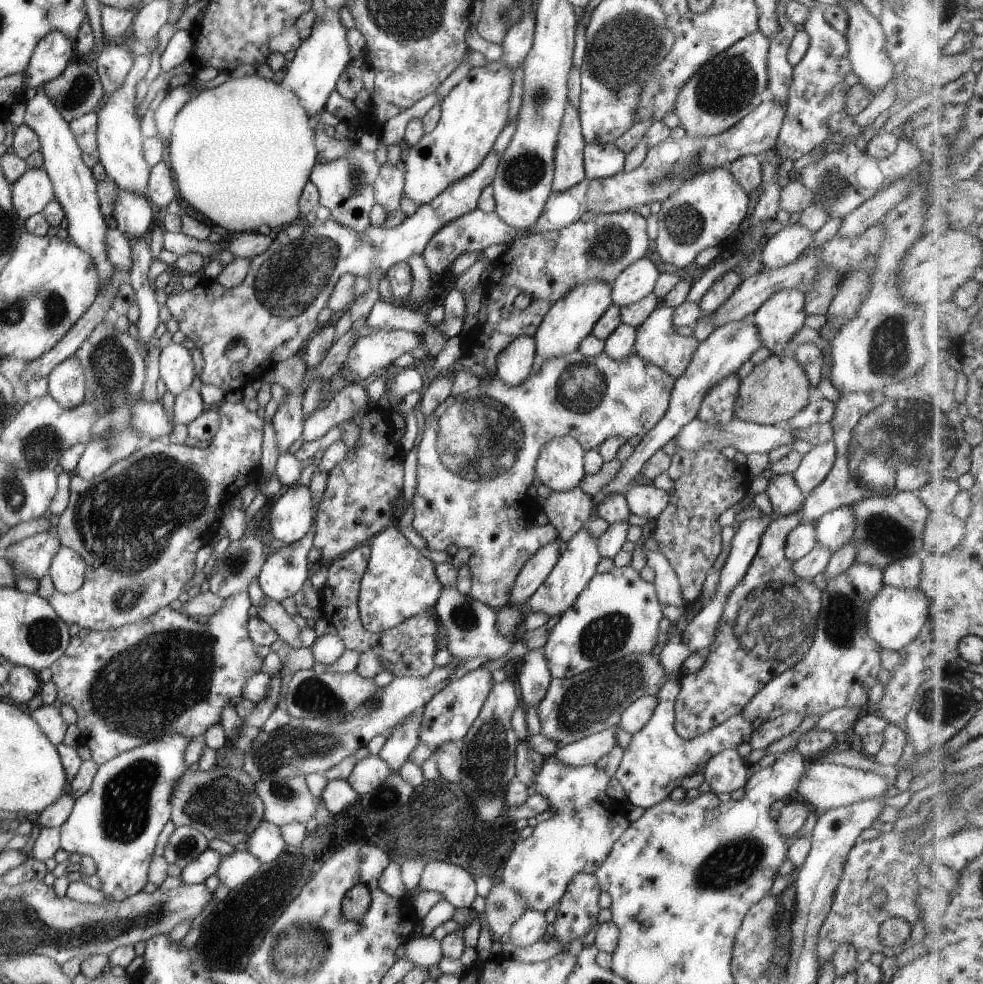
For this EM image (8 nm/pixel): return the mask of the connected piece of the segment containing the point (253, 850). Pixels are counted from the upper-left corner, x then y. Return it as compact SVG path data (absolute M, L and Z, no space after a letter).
M262 820L244 840L245 851L252 854L260 863L271 862L283 852L286 842L283 840L279 827Z

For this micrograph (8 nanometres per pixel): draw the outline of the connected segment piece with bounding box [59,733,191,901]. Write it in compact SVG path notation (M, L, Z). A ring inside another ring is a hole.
M169 733L119 753L98 765L91 786L87 792L74 800L71 814L60 826L60 848L72 854L71 859L77 859L82 855L92 858L96 874L102 884L100 891L106 896L106 900L122 901L139 893L148 881L148 864L152 859L157 835L170 819L172 788L187 767L183 760L183 753L189 741L191 740L188 736Z

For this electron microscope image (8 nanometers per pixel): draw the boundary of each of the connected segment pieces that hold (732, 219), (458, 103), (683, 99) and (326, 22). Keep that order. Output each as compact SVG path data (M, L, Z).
M724 167L707 169L699 176L685 181L673 194L660 202L653 249L663 262L673 264L677 269L687 266L701 249L717 247L719 242L737 230L747 214L747 195Z
M499 59L471 67L469 72L439 103L440 117L435 128L425 133L403 163L402 194L419 206L435 198L449 184L467 176L481 164L501 129L506 125L512 70Z
M758 30L753 31L712 56L691 74L677 91L672 110L686 135L717 136L748 115L761 102L761 92L768 83L768 46L766 36Z
M325 9L323 17L311 29L309 36L294 50L293 59L287 62L285 76L281 81L284 87L297 95L308 117L319 114L324 108L329 93L336 88L336 80L346 65L353 61L346 39L346 29L337 12L337 9Z

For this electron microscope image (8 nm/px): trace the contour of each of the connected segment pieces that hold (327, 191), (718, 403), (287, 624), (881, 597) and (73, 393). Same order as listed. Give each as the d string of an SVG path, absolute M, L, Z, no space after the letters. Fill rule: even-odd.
M357 143L341 158L315 163L309 175L309 181L318 190L318 204L327 208L330 218L343 227L361 232L370 224L369 211L374 205L373 181L377 176L380 164L376 163L374 152L361 149Z
M735 374L724 376L703 395L696 414L699 420L710 425L720 425L734 418L734 400L740 383Z
M263 597L260 606L256 610L257 616L269 623L269 626L278 634L278 638L283 640L284 644L290 648L299 648L298 626L291 620L290 614L287 614L281 603Z
M884 585L873 595L867 605L866 631L881 649L898 651L917 636L924 625L927 613L928 602L919 589L900 589Z
M68 356L56 364L47 377L47 393L63 408L76 407L84 400L84 376L77 357Z

